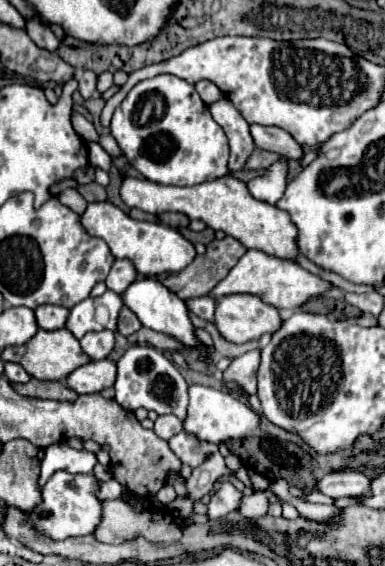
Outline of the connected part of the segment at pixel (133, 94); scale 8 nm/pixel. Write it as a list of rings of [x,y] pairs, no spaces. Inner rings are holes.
[[[160,74],[138,82],[114,110],[110,130],[130,164],[150,182],[194,186],[228,174],[226,134],[212,120],[196,88],[182,78]]]

